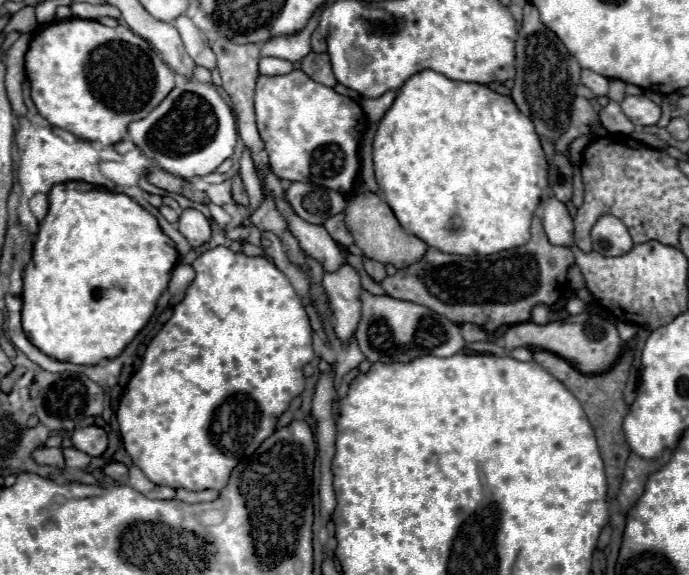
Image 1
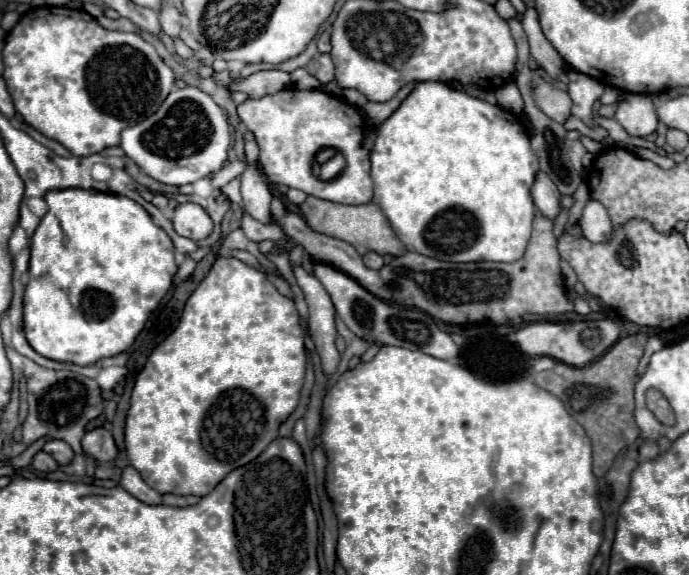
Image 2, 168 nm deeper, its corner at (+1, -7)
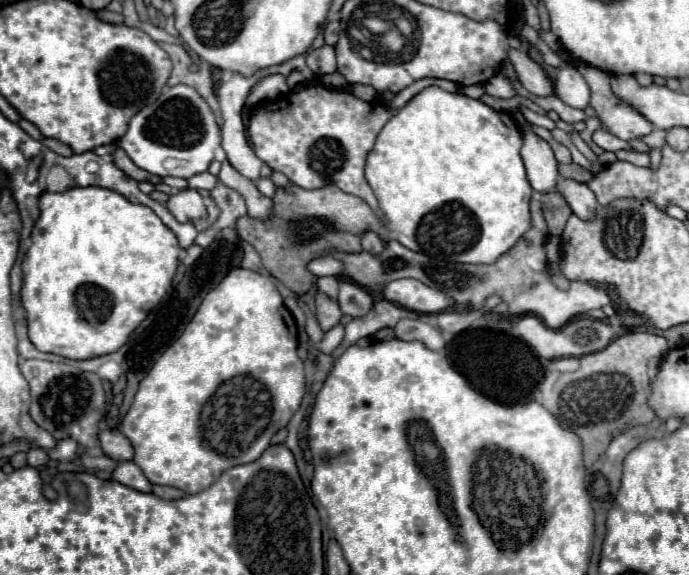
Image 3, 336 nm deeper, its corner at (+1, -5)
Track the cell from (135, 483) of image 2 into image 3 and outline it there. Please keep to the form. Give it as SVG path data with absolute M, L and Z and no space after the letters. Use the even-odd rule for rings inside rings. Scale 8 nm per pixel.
M121 462L113 472L113 480L139 492L151 492L151 482L143 476L141 468L135 462Z

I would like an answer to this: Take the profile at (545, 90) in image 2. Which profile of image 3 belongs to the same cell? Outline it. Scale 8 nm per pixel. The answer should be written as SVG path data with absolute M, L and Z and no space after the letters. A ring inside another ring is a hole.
M511 50L509 60L515 64L519 82L533 94L533 96L553 96L555 94L555 84L553 80L545 74L545 70L533 62L525 52L521 50Z

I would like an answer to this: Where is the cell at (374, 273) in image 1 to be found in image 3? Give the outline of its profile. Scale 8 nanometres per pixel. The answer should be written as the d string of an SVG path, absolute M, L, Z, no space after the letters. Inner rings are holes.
M365 232L363 240L361 240L361 246L363 246L365 252L369 252L373 256L379 256L383 252L383 248L385 248L383 242L379 240L379 236L375 232Z

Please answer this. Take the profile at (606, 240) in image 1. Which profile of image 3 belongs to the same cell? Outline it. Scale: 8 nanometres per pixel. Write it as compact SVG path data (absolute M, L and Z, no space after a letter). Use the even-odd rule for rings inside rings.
M563 180L561 192L571 206L573 214L577 214L581 220L593 220L599 208L599 202L595 200L595 194L589 190L587 184L575 182L575 180Z

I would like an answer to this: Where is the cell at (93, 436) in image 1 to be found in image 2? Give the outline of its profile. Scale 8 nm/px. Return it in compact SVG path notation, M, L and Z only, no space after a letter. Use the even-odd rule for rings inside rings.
M95 428L83 436L83 450L97 462L111 462L117 458L119 452L111 432L105 428Z

